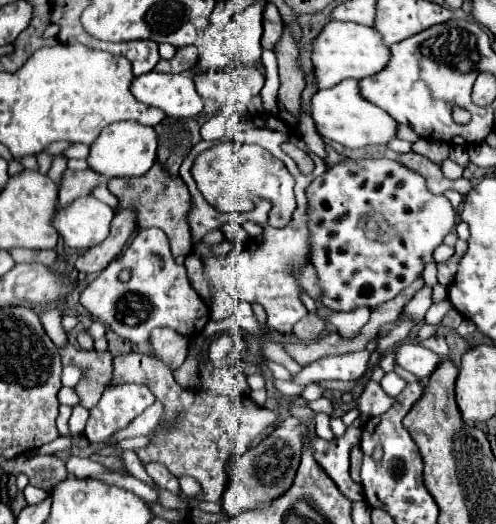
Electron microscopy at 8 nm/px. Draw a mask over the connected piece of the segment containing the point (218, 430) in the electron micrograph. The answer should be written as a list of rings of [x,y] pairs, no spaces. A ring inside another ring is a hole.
[[[126,352],[113,360],[112,379],[109,385],[120,383],[137,383],[148,386],[152,394],[164,402],[162,422],[178,418],[174,430],[162,430],[152,434],[152,442],[146,448],[138,450],[138,458],[148,462],[164,464],[174,476],[192,476],[204,488],[204,502],[222,502],[222,492],[226,488],[226,464],[234,456],[241,456],[252,442],[264,434],[266,428],[276,424],[276,414],[266,408],[258,408],[249,395],[242,394],[236,398],[220,394],[208,394],[199,390],[184,390],[176,384],[170,366],[162,360]],[[135,375],[135,379],[130,379]]]

